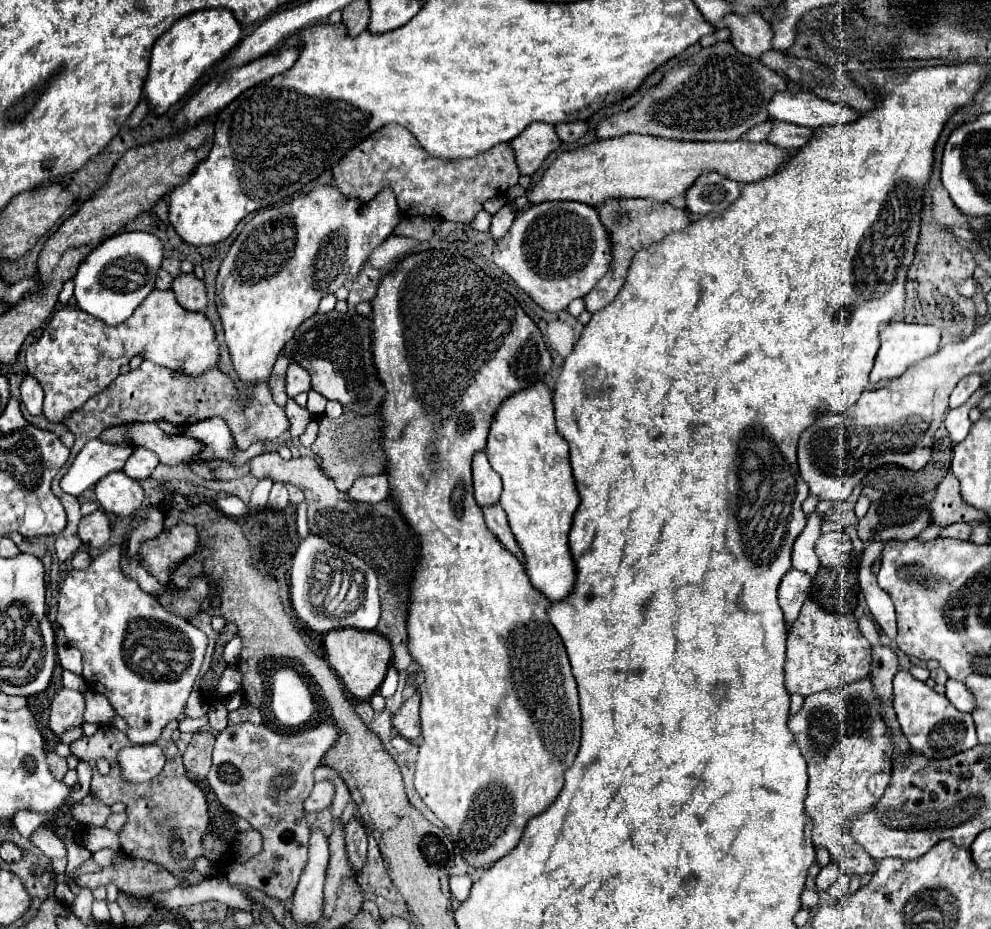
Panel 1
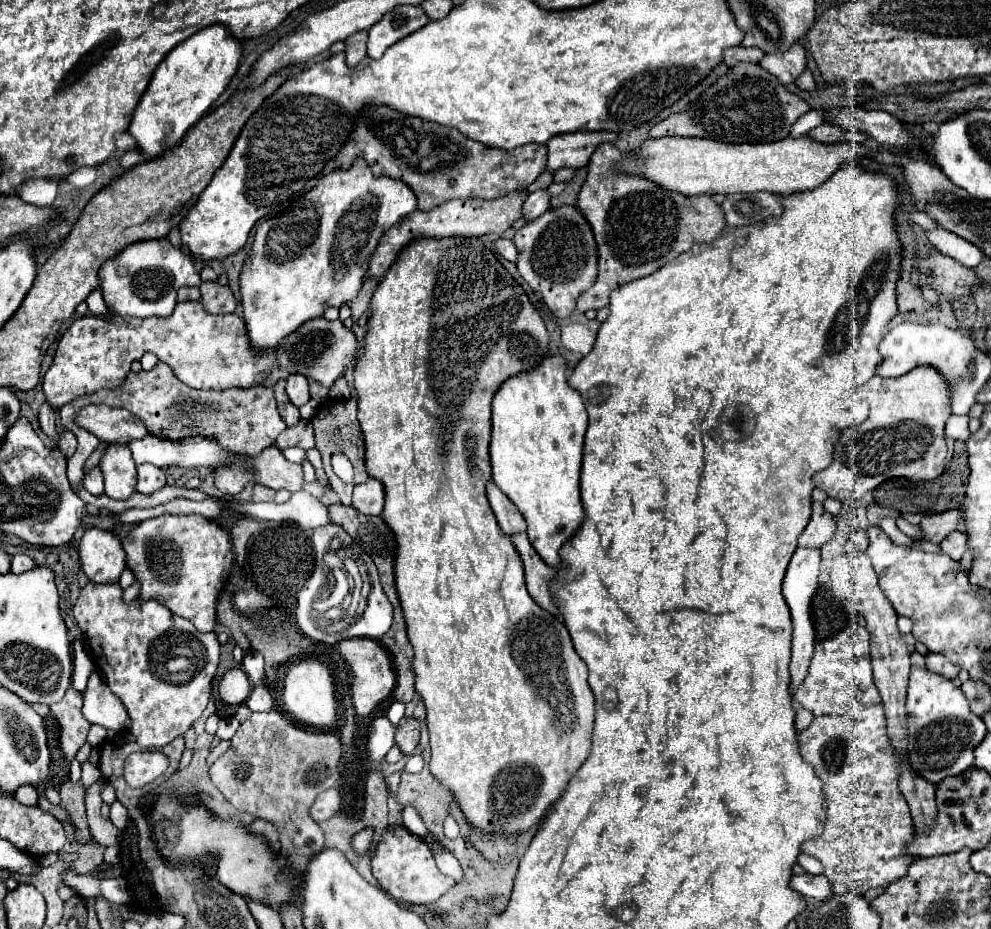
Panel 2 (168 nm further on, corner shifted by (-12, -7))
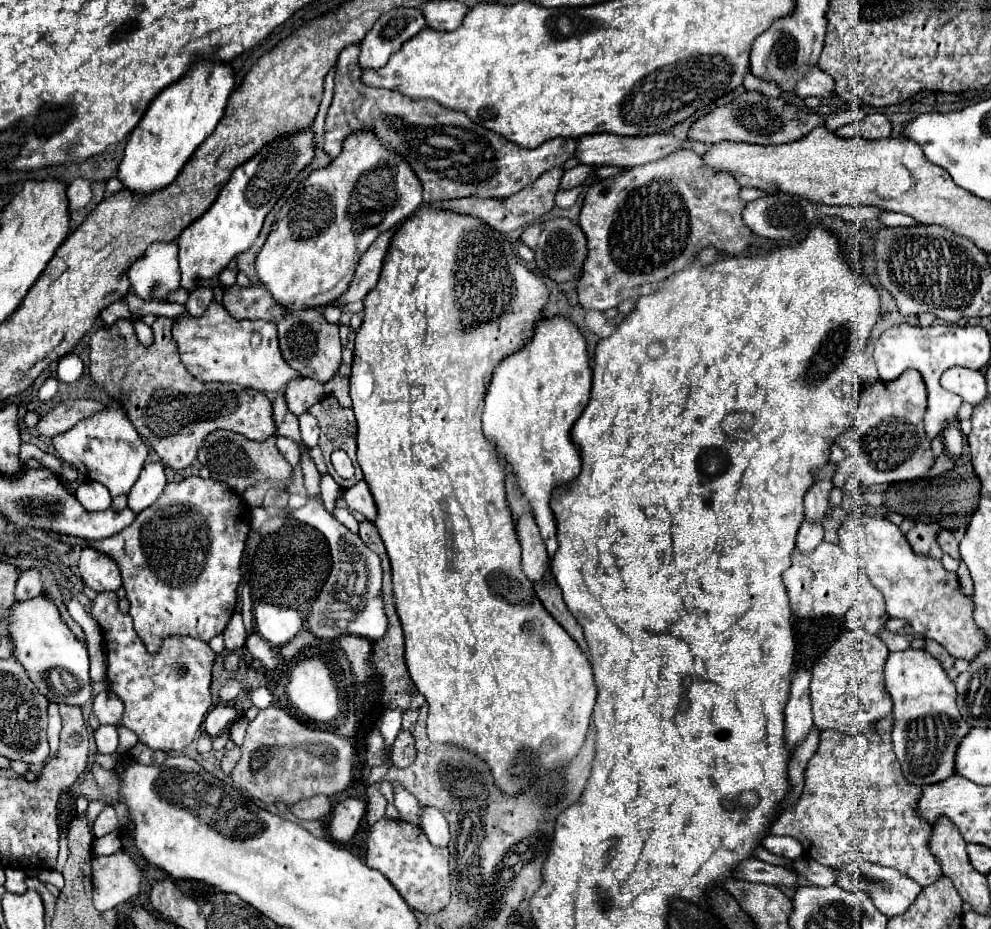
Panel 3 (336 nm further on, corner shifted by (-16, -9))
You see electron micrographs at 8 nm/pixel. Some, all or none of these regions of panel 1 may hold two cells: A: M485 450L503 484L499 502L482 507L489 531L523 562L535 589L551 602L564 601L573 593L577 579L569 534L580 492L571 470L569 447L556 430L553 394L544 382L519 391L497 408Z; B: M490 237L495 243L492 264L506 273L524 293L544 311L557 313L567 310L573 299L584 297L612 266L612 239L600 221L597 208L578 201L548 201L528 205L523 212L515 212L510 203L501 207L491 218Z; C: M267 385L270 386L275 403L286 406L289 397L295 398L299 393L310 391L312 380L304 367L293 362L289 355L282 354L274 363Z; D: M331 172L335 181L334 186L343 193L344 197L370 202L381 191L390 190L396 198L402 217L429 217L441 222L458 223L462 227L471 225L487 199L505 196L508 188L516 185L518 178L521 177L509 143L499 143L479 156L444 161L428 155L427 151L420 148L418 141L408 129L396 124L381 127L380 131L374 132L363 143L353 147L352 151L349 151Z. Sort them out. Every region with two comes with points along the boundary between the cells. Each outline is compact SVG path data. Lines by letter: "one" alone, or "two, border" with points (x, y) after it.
A: two, border (499, 501), (506, 516), (507, 525), (523, 555), (523, 561)
B: two, border (516, 213), (507, 233), (495, 244)
C: two, border (293, 362), (287, 367), (284, 375), (284, 391), (288, 397)
D: one

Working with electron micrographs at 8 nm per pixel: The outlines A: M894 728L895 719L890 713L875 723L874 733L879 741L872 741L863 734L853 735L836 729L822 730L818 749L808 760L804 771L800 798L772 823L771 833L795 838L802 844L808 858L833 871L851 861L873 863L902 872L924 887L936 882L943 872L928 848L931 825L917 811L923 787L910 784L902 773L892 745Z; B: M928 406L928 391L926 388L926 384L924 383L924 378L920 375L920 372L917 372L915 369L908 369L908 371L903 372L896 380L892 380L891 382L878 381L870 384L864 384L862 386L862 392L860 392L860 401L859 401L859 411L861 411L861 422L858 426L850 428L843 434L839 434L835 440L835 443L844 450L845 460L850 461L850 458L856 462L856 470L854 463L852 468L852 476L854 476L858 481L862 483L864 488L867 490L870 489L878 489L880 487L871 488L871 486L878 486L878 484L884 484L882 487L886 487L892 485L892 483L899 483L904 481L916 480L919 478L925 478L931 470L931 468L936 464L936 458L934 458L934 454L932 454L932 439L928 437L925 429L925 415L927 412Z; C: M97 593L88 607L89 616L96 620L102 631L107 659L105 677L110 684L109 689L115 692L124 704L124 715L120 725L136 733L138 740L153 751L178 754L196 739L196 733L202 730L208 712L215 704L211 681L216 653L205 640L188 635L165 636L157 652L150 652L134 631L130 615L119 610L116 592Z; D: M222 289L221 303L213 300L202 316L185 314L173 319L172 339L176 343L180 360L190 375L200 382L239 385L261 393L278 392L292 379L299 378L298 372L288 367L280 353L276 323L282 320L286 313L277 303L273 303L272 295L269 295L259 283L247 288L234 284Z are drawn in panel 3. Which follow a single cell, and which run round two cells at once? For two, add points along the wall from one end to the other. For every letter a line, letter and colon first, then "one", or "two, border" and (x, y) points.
A: one
B: one
C: one
D: two, border (221, 303), (233, 317), (260, 318), (271, 320), (275, 323)

